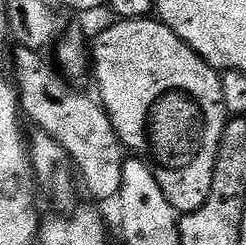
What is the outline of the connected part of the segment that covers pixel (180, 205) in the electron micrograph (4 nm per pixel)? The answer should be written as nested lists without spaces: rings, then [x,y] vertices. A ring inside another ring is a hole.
[[[157,18],[117,20],[113,22],[110,28],[103,29],[98,34],[93,48],[91,44],[91,68],[92,71],[93,68],[97,71],[97,88],[101,91],[99,100],[105,109],[105,113],[111,118],[117,135],[122,138],[145,136],[146,142],[149,143],[147,159],[153,166],[153,173],[159,182],[159,186],[163,186],[163,194],[167,194],[167,202],[171,202],[171,206],[178,214],[199,210],[199,206],[203,206],[203,202],[207,202],[207,198],[211,195],[211,182],[215,178],[215,162],[219,154],[219,142],[227,123],[227,113],[223,102],[223,86],[221,85],[221,76],[218,69],[211,67],[197,52],[192,52],[168,26],[161,23],[160,19]]]

